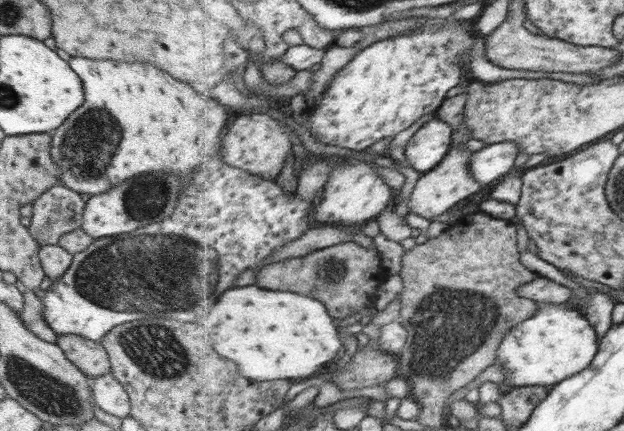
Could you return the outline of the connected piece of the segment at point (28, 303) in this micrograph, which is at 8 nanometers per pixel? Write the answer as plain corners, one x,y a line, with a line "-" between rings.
26,290
22,294
23,306
19,317
23,320
25,327
31,330
40,340
54,344
57,336
55,332
45,323
41,306
41,298
33,291

